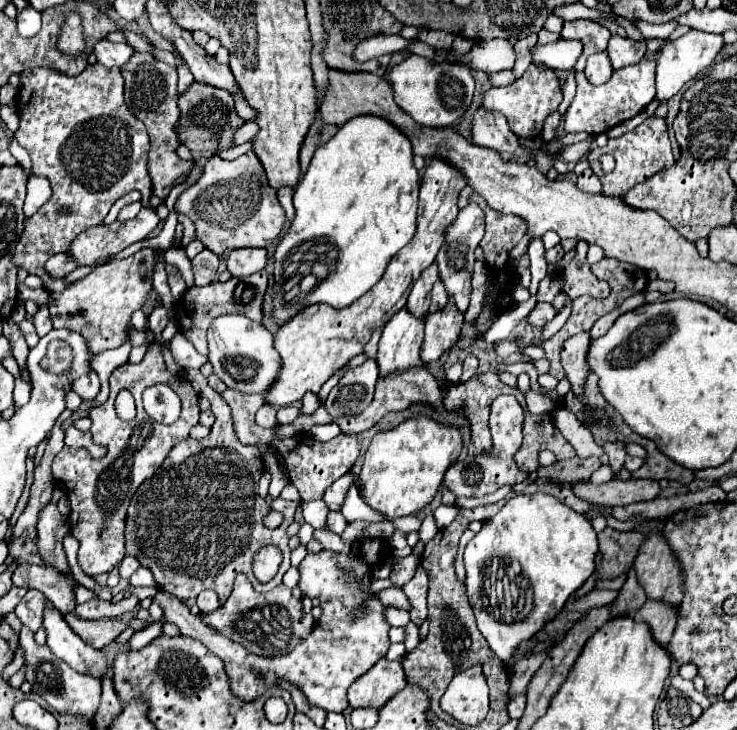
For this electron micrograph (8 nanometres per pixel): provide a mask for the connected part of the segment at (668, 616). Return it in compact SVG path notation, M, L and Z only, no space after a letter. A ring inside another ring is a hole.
M646 600L646 604L634 612L632 616L636 622L644 622L650 628L650 636L654 638L654 642L662 648L668 646L670 638L672 638L672 630L676 626L676 618L678 618L678 610L666 610L666 606L662 606L662 602L650 602Z

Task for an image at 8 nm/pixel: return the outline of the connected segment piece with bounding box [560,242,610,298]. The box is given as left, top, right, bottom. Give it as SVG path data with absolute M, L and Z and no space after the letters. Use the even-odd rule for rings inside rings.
M578 242L576 258L560 270L562 292L568 294L570 298L576 298L582 294L588 294L594 298L606 298L610 294L610 284L590 274L590 266L586 262L586 250L588 250L588 244Z

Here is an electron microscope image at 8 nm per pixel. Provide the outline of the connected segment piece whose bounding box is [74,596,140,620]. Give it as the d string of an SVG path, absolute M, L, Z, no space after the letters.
M132 596L130 600L124 598L116 604L110 604L110 602L102 602L102 600L90 600L90 602L84 602L84 604L78 604L76 606L76 614L80 614L80 618L92 618L92 620L98 620L98 618L120 618L124 616L126 612L132 612L136 608L140 600L136 596Z

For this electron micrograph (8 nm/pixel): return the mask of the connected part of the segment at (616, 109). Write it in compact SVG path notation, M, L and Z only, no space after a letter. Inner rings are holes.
M656 56L654 60L644 58L638 66L628 66L626 70L614 70L612 78L602 86L590 84L582 72L576 72L576 98L570 104L568 112L564 114L562 128L566 132L602 134L608 132L612 126L640 114L654 100L656 94L654 66L656 66Z

